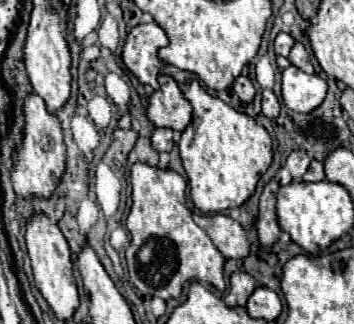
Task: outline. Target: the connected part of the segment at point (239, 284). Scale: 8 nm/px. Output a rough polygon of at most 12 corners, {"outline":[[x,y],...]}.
{"outline":[[238,270],[224,296],[228,306],[246,306],[258,282]]}

